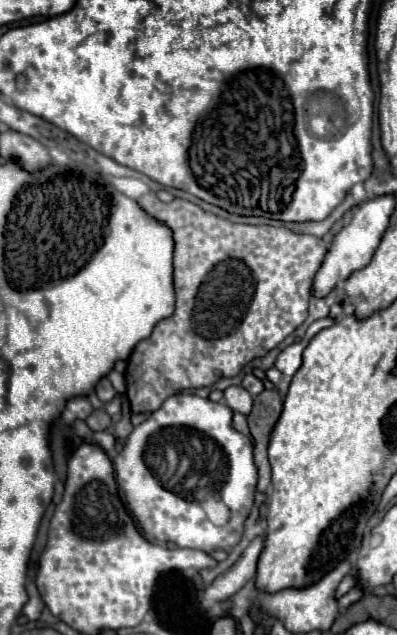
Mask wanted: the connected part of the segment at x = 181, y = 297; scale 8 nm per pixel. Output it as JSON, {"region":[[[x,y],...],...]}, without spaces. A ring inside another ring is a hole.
{"region":[[[148,192],[144,196],[138,198],[138,206],[152,218],[160,220],[162,224],[166,224],[170,230],[172,230],[172,238],[174,238],[174,292],[176,292],[176,310],[170,318],[164,318],[160,320],[156,326],[154,326],[154,332],[146,338],[146,340],[140,340],[136,344],[136,348],[132,350],[130,358],[128,358],[128,368],[126,368],[126,378],[128,378],[128,400],[130,400],[130,408],[132,412],[154,412],[162,406],[162,402],[180,392],[180,390],[190,390],[190,388],[204,388],[204,386],[212,386],[218,378],[222,376],[236,376],[252,358],[256,356],[264,356],[266,352],[270,352],[272,348],[276,348],[288,334],[292,334],[300,324],[302,320],[306,320],[308,316],[308,302],[310,302],[310,296],[312,296],[312,280],[318,272],[318,268],[322,266],[322,260],[328,252],[328,246],[324,244],[322,238],[316,238],[316,236],[306,236],[306,234],[294,234],[292,230],[288,228],[276,228],[276,226],[250,226],[250,224],[234,224],[230,220],[224,220],[224,218],[218,218],[216,214],[210,214],[210,212],[204,212],[200,206],[188,202],[188,200],[180,200],[180,198],[174,198],[172,202],[160,202],[158,196],[154,192]]]}

